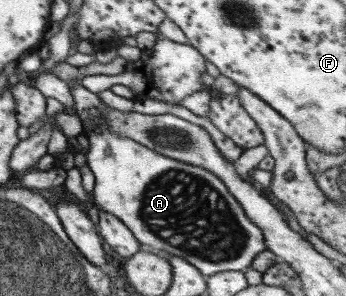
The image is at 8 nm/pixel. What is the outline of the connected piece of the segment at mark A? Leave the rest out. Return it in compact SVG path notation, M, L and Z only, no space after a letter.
M82 84L73 86L71 93L75 112L83 124L83 133L89 140L87 165L95 176L95 187L90 193L90 199L94 208L98 208L98 213L106 212L116 216L126 224L141 245L146 244L152 250L179 256L193 264L204 276L224 271L245 271L257 254L267 249L262 231L246 217L240 203L215 174L201 166L167 157L130 137L121 137L106 128L104 118L102 125L93 129L93 120L105 112L106 104L98 97L98 93L91 92Z

